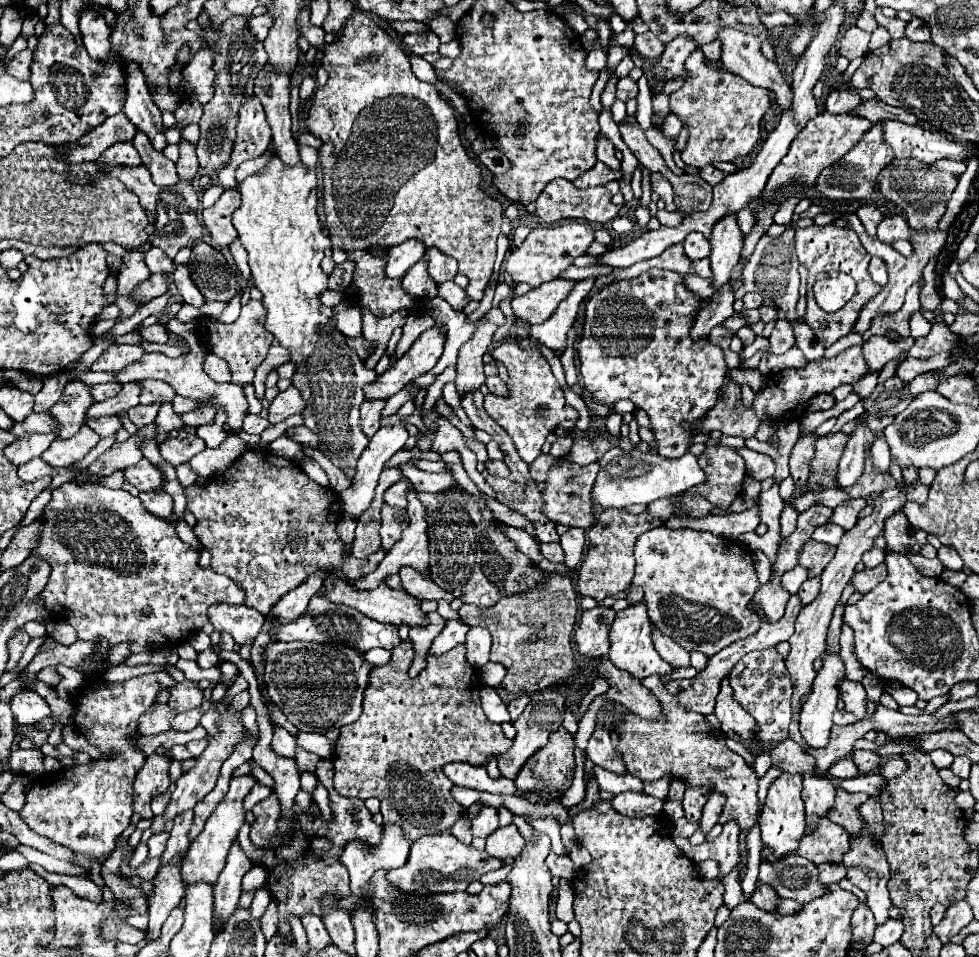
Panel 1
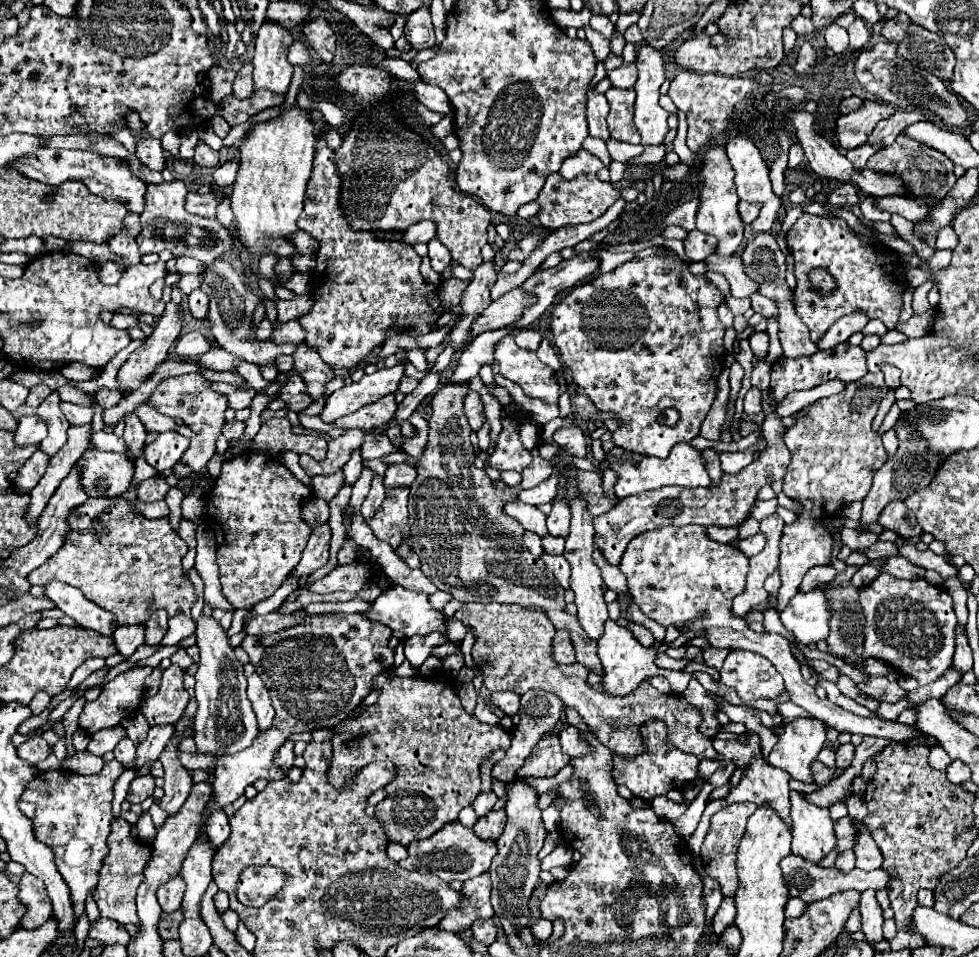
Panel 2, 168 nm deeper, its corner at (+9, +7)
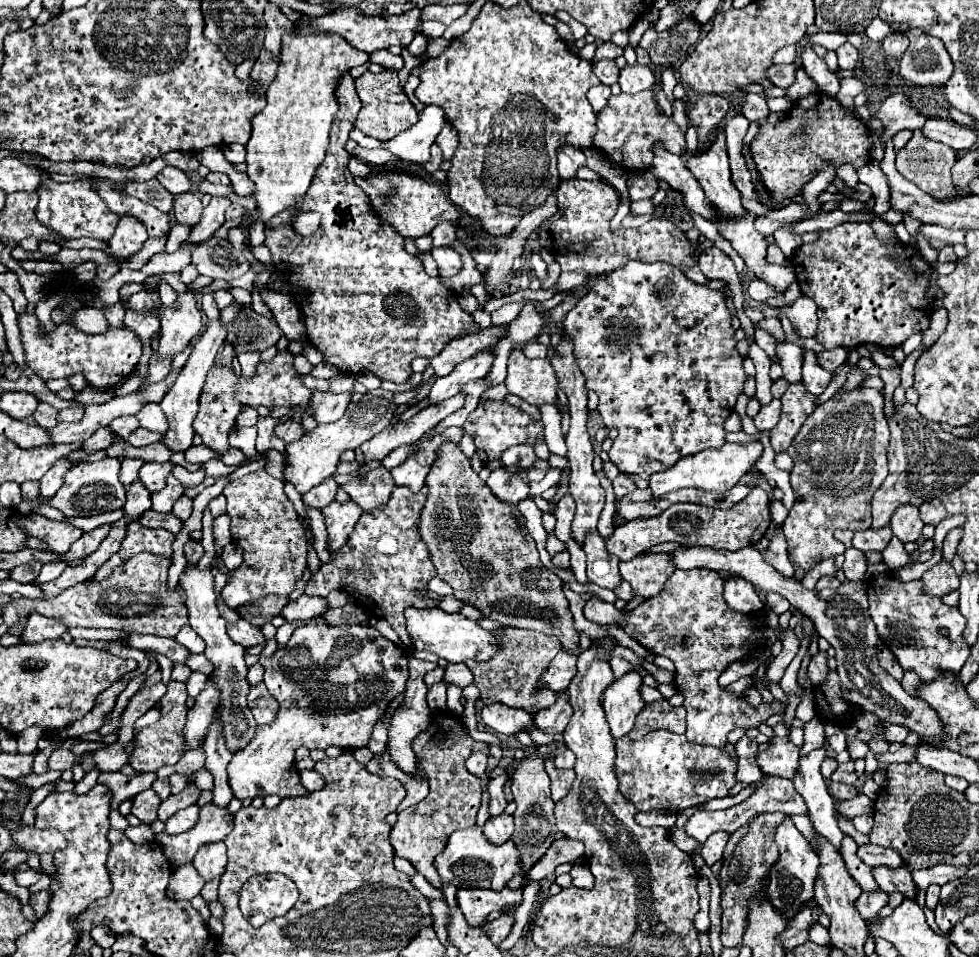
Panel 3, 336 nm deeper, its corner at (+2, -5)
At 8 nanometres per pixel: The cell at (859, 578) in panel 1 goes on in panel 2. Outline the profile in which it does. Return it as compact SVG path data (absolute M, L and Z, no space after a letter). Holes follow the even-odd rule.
M900 555L890 557L890 559L882 565L880 571L888 571L890 575L894 575L894 577L898 577L898 579L922 579L924 573L926 573L926 569L910 563L908 559L904 559L904 557L900 557Z

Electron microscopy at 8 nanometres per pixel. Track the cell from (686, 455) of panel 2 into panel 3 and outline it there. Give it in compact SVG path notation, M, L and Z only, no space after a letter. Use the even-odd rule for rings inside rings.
M725 443L721 449L705 449L705 451L699 451L695 455L683 457L683 461L679 461L671 469L653 473L649 479L649 489L651 489L653 497L663 497L671 491L679 491L679 489L687 489L687 487L725 493L731 487L735 487L737 481L755 465L755 461L761 457L761 453L763 453L761 443L749 443L749 445Z

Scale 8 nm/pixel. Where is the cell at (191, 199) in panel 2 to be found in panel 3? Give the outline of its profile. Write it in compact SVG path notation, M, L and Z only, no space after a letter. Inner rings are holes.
M189 191L183 195L175 195L175 219L177 219L177 223L195 227L201 221L201 213L203 213L203 205L201 205L197 193Z

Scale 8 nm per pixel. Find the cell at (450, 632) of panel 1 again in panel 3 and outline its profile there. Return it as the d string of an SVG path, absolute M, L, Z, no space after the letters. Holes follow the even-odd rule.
M411 657L411 661L409 661L409 673L411 673L411 675L409 675L409 681L407 681L405 701L403 701L403 705L399 707L399 711L395 713L393 721L389 723L389 743L387 743L387 747L389 747L391 759L393 759L393 763L395 763L401 771L405 771L407 775L415 773L415 755L413 755L413 749L411 749L411 741L413 741L413 739L419 735L419 731L421 731L423 727L427 727L429 721L431 721L431 709L429 709L429 705L427 705L427 685L425 685L423 677L425 677L433 667L435 667L435 663L427 663L427 661L421 661L421 659Z

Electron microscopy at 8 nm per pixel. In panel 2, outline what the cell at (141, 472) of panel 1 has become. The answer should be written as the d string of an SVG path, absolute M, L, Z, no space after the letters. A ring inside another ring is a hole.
M86 449L76 461L88 497L116 497L128 489L134 465L122 453Z

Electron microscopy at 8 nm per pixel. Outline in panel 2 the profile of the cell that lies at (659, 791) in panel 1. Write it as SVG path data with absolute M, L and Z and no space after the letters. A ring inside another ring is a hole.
M646 721L640 725L640 735L644 741L646 751L638 757L613 756L613 777L618 785L626 785L636 797L640 799L654 799L656 795L666 795L670 789L682 789L688 783L696 781L698 775L698 765L700 757L696 755L686 755L680 753L674 745L668 745L668 735L666 735L666 725L664 721Z

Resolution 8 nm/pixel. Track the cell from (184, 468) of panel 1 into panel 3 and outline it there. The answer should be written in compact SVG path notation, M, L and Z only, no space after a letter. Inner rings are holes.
M289 351L275 355L271 361L267 363L259 363L255 377L251 379L239 379L233 375L233 371L229 367L223 365L213 365L207 373L207 381L203 385L201 397L199 397L199 413L193 421L193 429L197 435L201 435L203 443L213 449L215 453L219 453L221 457L227 453L229 449L229 441L227 435L231 431L231 427L235 425L235 419L239 415L241 405L251 405L251 407L277 407L277 405L301 405L307 407L307 401L311 399L311 391L299 381L299 373L293 367L293 355Z

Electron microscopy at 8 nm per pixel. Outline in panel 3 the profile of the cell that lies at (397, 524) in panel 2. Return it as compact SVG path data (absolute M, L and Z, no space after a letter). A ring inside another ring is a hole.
M395 487L387 507L375 509L375 513L363 513L357 521L347 545L333 553L331 563L323 563L315 573L311 583L307 585L307 595L327 597L331 589L345 589L355 599L369 601L371 609L379 619L385 619L399 635L399 639L411 647L411 639L405 631L403 609L407 605L415 607L435 607L439 595L429 593L429 601L423 601L415 595L417 589L427 589L431 577L435 577L435 567L429 559L427 547L423 545L417 525L419 511L423 509L423 501L427 497L427 489L419 493L411 493L409 489Z

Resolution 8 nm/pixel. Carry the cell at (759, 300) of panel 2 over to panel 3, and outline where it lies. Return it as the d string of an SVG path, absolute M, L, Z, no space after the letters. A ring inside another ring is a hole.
M777 343L777 357L783 367L783 377L789 383L801 381L801 361L803 361L803 351L795 343Z

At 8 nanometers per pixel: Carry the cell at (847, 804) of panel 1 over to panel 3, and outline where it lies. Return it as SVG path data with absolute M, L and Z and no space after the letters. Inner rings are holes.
M877 865L871 869L877 885L881 887L881 891L891 893L891 891L901 891L903 895L913 899L913 881L911 881L911 873L905 867L899 869L891 869L887 865Z

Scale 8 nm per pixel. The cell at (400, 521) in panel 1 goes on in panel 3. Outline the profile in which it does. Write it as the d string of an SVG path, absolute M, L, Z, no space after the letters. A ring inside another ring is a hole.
M385 467L369 471L365 481L351 481L343 485L343 489L365 513L373 513L373 509L385 507L393 487L395 483L391 481L391 473Z

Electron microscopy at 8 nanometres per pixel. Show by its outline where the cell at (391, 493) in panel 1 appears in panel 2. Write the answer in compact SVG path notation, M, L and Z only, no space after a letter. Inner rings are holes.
M396 463L386 469L384 485L386 485L386 489L408 487L408 485L412 485L414 479L416 479L416 469L410 463Z

